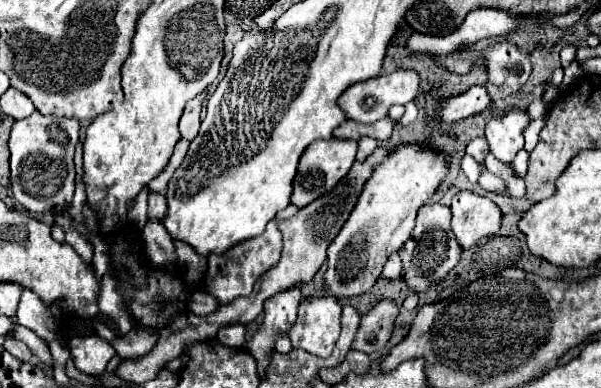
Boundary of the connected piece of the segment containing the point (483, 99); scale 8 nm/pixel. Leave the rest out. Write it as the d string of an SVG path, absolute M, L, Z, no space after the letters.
M471 87L463 95L457 95L455 99L447 99L443 107L439 109L439 117L447 123L461 121L465 117L473 117L483 113L491 105L491 97L485 87Z

